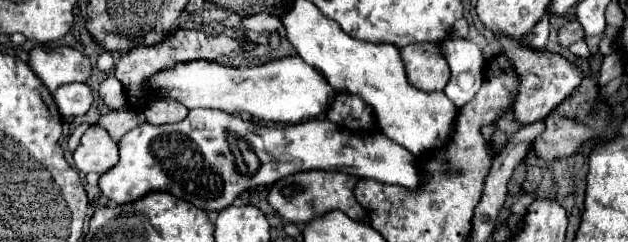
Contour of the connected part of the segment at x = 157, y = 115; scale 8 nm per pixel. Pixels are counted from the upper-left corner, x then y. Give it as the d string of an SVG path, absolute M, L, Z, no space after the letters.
M155 98L145 106L143 112L145 112L147 122L151 122L153 126L161 126L161 124L185 120L189 110L183 104L173 102L169 98Z

